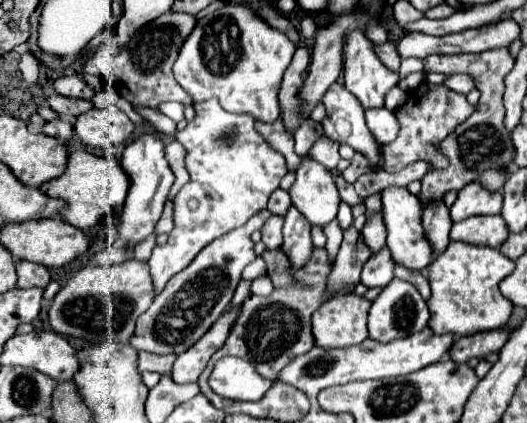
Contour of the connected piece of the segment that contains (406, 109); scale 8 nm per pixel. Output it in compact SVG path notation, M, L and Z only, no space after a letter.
M420 83L414 91L408 93L408 103L400 105L394 111L400 123L400 135L396 137L396 141L384 147L384 169L388 173L396 173L416 161L428 161L436 169L448 167L448 159L436 151L436 145L444 137L448 137L460 123L464 123L468 115L472 115L472 111L474 111L474 105L468 103L466 95L456 93L444 85Z

